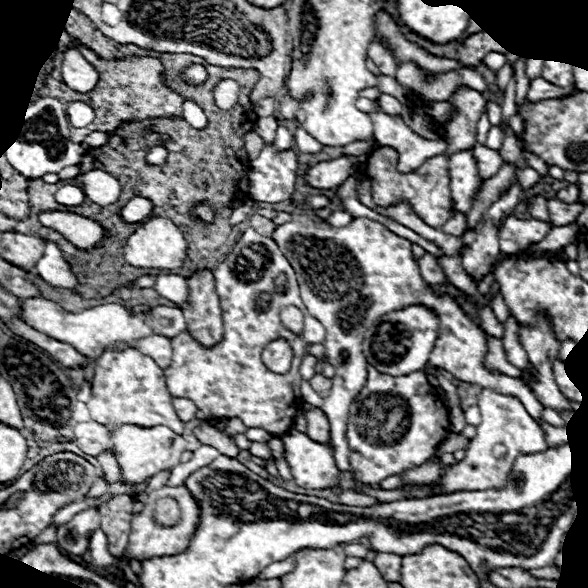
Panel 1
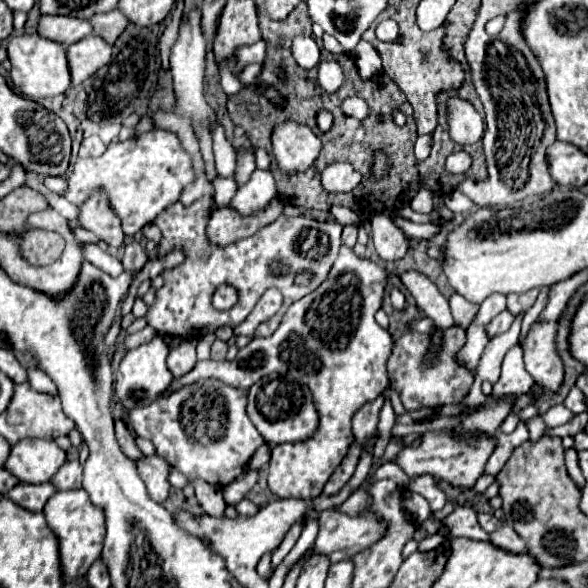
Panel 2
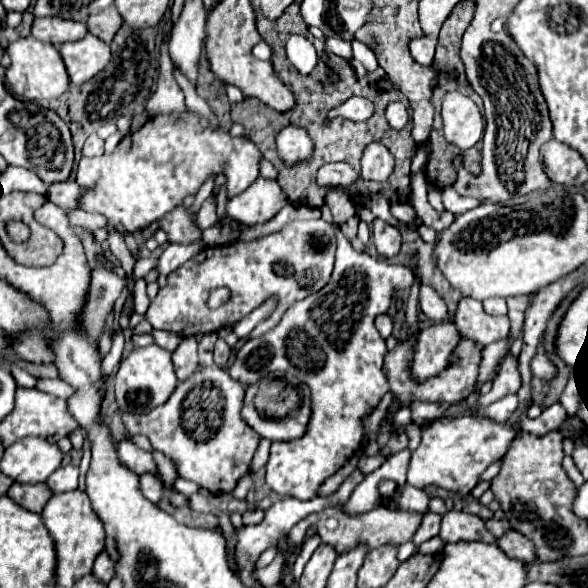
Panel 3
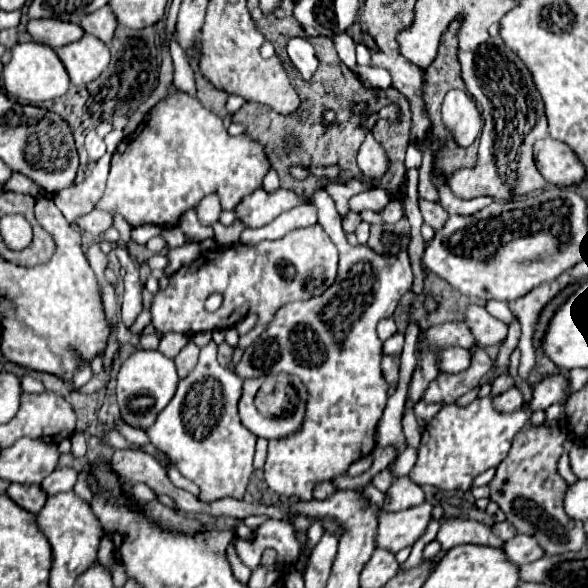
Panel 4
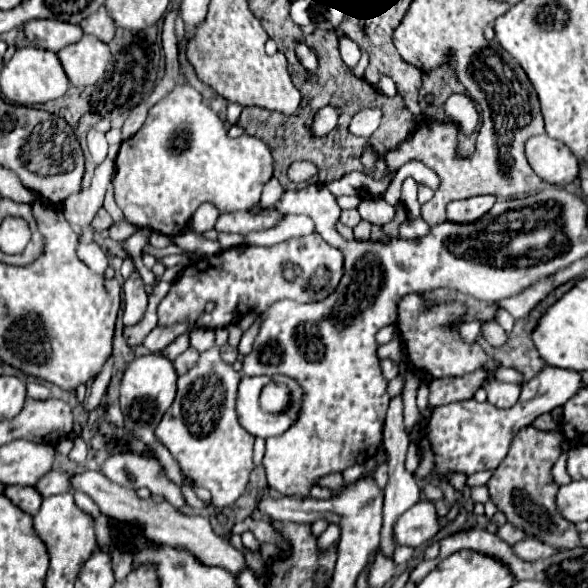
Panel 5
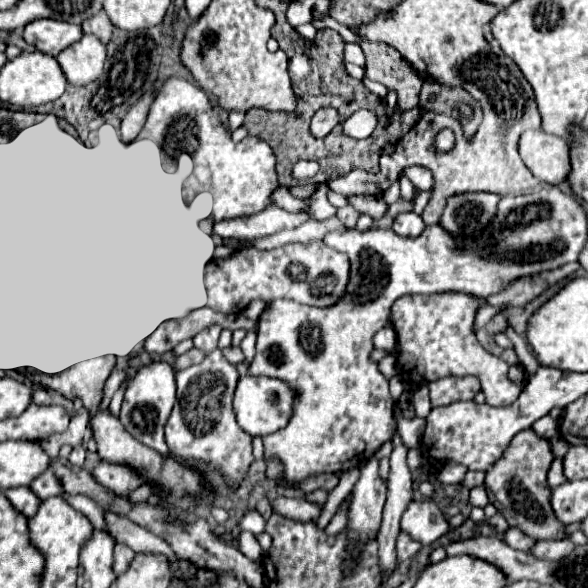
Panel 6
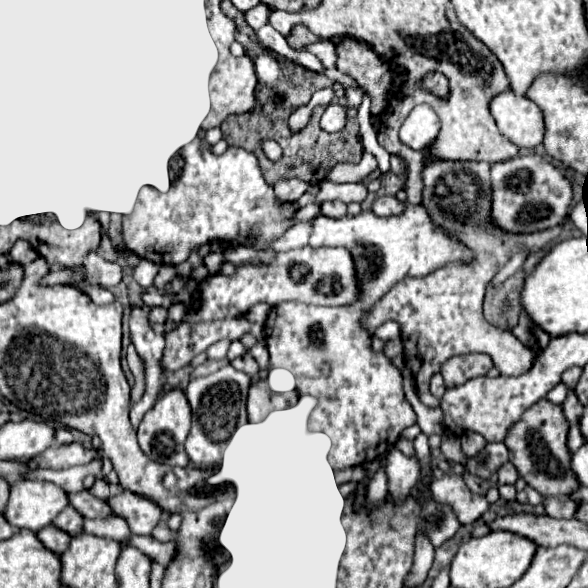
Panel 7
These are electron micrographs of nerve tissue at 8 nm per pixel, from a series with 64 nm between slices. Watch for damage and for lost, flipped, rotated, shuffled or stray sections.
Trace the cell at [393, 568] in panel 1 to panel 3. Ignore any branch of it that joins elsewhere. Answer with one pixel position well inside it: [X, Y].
[66, 478]

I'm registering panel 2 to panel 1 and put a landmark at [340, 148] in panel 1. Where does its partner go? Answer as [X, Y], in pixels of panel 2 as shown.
[447, 288]

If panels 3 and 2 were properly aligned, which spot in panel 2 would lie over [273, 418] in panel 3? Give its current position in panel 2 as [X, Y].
[273, 418]

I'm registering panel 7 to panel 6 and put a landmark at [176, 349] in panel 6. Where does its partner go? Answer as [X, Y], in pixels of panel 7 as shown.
[185, 365]

